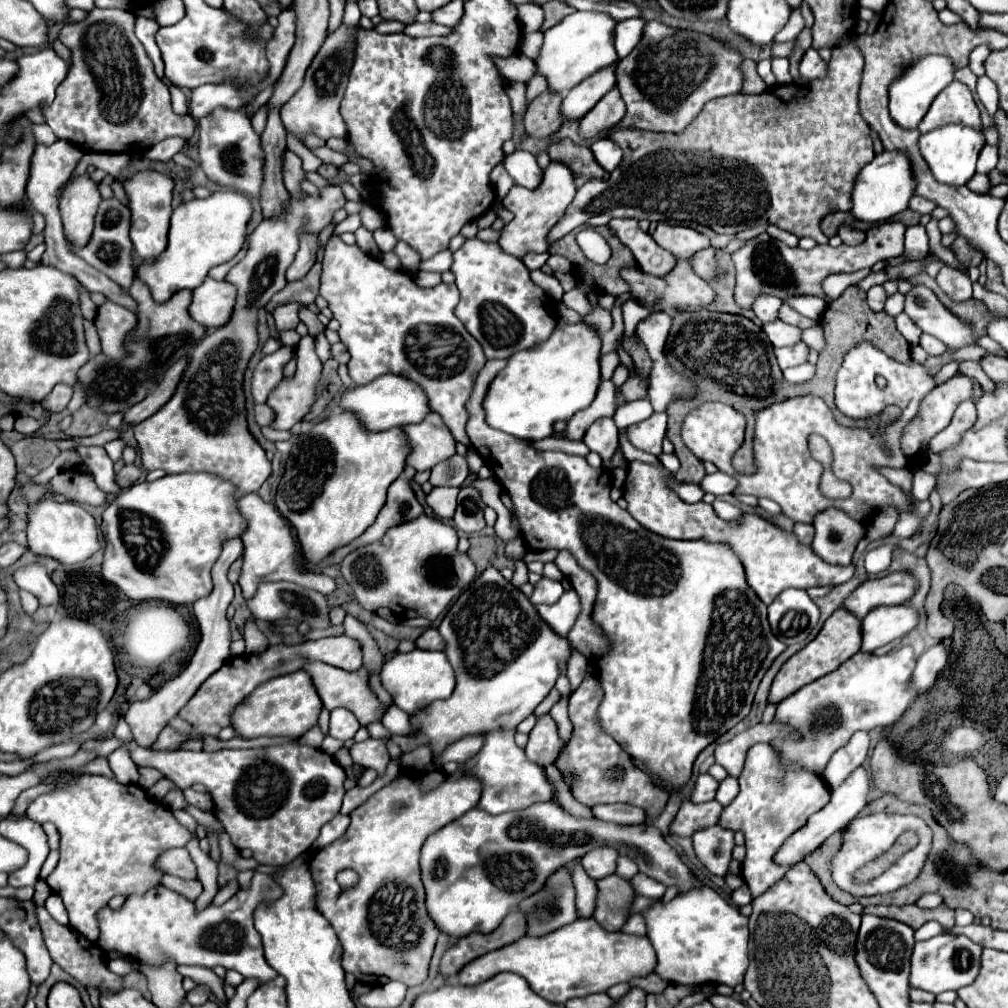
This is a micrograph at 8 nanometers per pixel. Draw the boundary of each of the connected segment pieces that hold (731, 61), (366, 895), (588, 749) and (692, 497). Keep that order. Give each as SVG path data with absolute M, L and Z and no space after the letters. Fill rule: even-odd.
M648 22L646 24L646 36L630 52L630 56L622 58L618 62L618 90L626 104L626 116L620 122L622 128L638 128L638 130L650 130L650 132L672 132L680 134L686 130L686 126L700 114L704 104L718 96L738 94L742 90L742 64L744 56L732 48L730 44L716 40L708 34L692 32L692 30L674 30L662 22Z
M400 772L388 786L378 790L370 800L366 800L360 808L356 808L350 818L348 830L334 840L332 844L320 848L314 854L314 860L310 860L308 870L316 884L316 910L330 922L334 932L338 934L338 940L342 944L342 968L346 972L352 972L356 978L364 976L378 976L388 980L404 982L406 986L418 986L428 976L428 964L430 956L436 944L436 938L440 934L438 926L430 918L426 910L426 892L420 878L420 848L424 840L446 826L448 822L460 818L464 812L474 808L480 800L482 782L476 776L470 776L466 772L460 774L460 778L446 778L440 786L432 790L420 788L420 774L406 774ZM394 804L404 804L400 810L394 812ZM342 870L354 870L358 874L358 884L352 888L340 888L336 882L336 874ZM370 906L386 906L386 914L378 914L378 938L374 936L370 928Z
M590 664L586 678L578 686L578 690L574 690L570 694L568 712L570 712L570 720L572 720L574 728L566 750L556 760L556 766L560 770L574 772L576 784L572 788L572 794L584 806L626 802L626 804L634 804L634 806L642 808L648 818L660 816L660 812L664 810L670 796L666 794L666 790L652 784L652 780L644 772L638 772L638 768L634 768L634 764L632 764L630 754L624 752L622 746L614 738L610 738L599 726L596 712L598 712L600 702L602 702L600 680L598 680L596 668Z
M670 476L670 488L684 500L684 502L700 502L704 496L704 490L696 484L678 484L674 476Z

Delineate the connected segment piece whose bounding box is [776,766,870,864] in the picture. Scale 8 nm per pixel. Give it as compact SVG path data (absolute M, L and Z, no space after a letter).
M858 766L834 792L832 792L832 800L814 816L810 816L810 822L806 822L798 832L794 832L794 836L790 836L790 840L786 840L786 846L782 846L776 854L778 864L794 864L800 862L806 854L814 852L828 836L832 836L834 832L842 830L844 826L848 826L850 820L854 820L858 816L858 812L868 804L866 796L870 792L870 778L864 766Z

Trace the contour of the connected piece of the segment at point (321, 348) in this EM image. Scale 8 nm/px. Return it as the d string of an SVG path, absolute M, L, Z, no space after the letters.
M316 336L316 352L318 352L318 356L320 356L322 362L326 362L326 360L332 358L330 348L332 348L332 346L330 346L330 342L326 340L326 336Z

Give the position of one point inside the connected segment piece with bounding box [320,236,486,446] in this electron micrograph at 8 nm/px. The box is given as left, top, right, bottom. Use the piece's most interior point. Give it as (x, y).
(391, 326)

